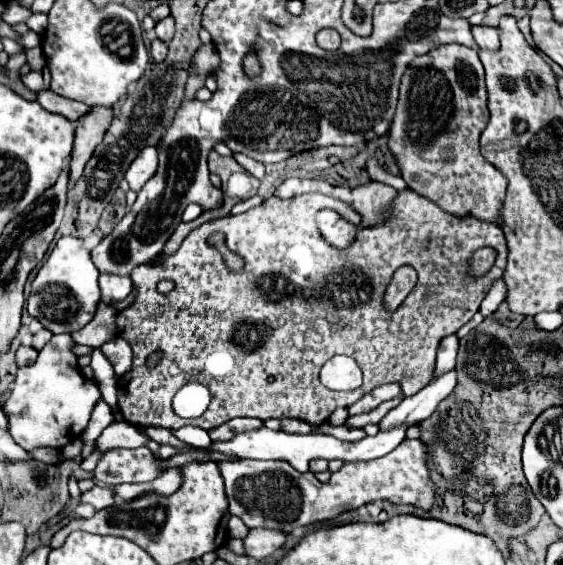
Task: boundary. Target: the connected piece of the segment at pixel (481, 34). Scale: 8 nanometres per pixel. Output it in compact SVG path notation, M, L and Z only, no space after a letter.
M472 25L472 35L476 43L484 49L496 49L498 47L498 29L490 25Z

